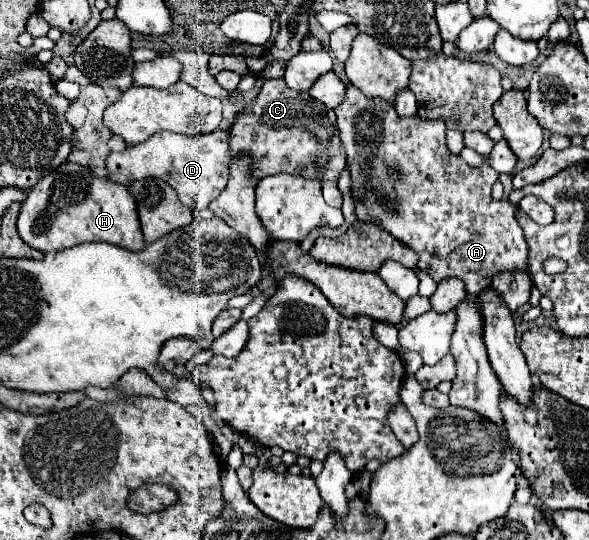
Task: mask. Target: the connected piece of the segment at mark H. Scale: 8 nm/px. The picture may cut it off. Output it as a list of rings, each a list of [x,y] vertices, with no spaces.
[[[65,162],[29,190],[21,204],[17,230],[25,244],[41,252],[59,252],[83,242],[109,242],[135,252],[145,246],[129,188],[109,178],[95,178],[91,168],[73,162]]]

